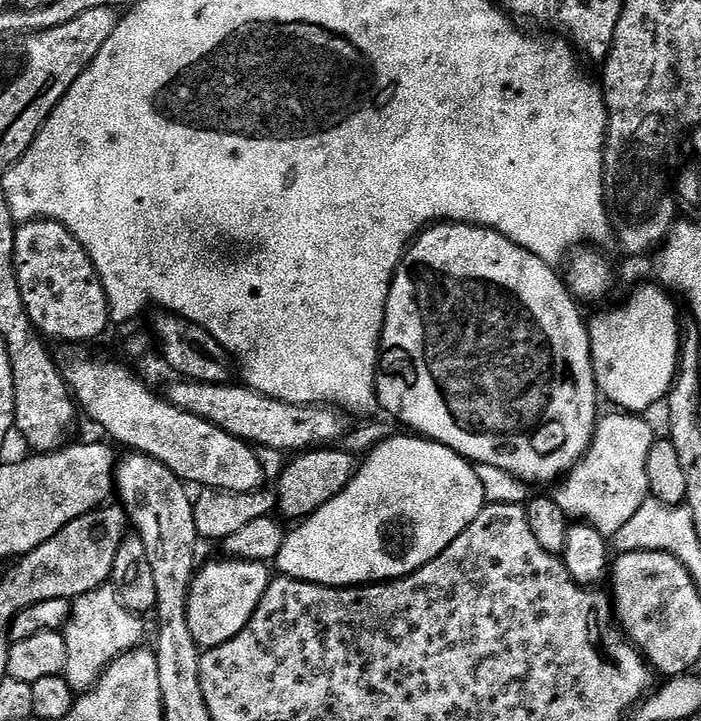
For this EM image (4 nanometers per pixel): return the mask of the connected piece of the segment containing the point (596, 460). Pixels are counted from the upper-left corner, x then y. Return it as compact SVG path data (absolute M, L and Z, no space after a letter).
M612 410L609 416L601 415L597 419L596 432L592 435L592 444L589 445L588 452L577 461L566 478L555 485L557 488L554 498L568 515L569 521L587 522L604 537L612 538L637 513L644 500L648 499L646 458L650 458L650 446L654 446L658 432L655 432L644 419L643 415L629 414L623 410Z

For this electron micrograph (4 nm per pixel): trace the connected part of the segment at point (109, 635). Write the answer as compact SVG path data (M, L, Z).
M111 586L90 590L72 601L72 613L62 629L66 642L66 666L62 675L73 693L88 692L108 669L110 662L114 662L114 658L126 654L131 648L141 647L144 624L140 620L143 619L137 613L122 606Z

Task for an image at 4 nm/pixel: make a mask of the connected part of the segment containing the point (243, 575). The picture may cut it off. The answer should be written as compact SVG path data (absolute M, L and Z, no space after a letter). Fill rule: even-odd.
M219 559L205 568L203 565L188 587L190 634L194 634L194 642L204 650L230 642L230 638L250 622L258 602L262 602L262 594L266 594L270 579L268 564L260 564L257 560Z

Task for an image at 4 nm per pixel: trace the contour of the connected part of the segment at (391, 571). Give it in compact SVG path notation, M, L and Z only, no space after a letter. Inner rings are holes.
M416 434L404 435L408 436L392 435L368 452L346 490L342 490L338 498L330 498L330 502L312 516L304 517L293 527L296 528L293 532L291 529L285 535L282 550L274 561L275 567L280 567L279 575L327 588L355 588L399 580L438 558L438 554L478 518L486 501L475 467L454 450L433 440Z

